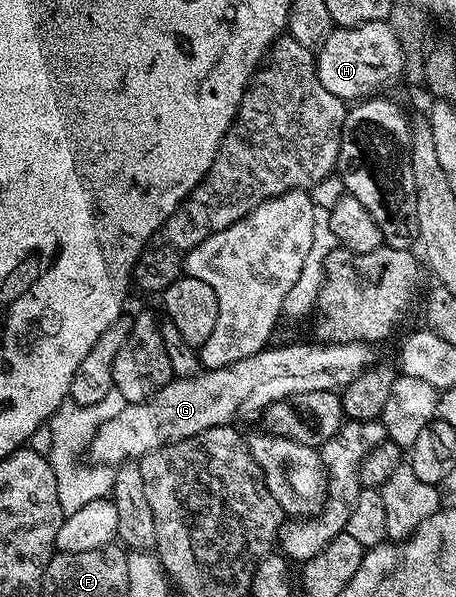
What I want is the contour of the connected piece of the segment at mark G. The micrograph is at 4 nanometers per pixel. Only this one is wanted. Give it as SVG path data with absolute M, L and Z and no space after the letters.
M345 342L342 344L314 343L315 345L281 345L278 349L266 347L239 363L231 363L222 369L205 369L194 377L178 377L162 387L152 398L137 404L125 404L115 419L102 420L95 439L89 445L88 456L96 464L116 467L126 461L146 457L151 451L169 444L199 435L211 427L230 424L236 413L265 411L278 401L288 402L313 391L343 391L355 378L374 364L372 344Z

